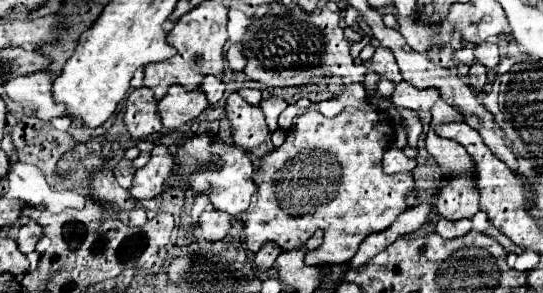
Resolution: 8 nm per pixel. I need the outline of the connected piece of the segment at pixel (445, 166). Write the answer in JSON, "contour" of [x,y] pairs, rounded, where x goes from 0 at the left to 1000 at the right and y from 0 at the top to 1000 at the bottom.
{"contour":[[[805,348],[797,369],[794,369],[794,389],[797,389],[797,410],[790,423],[790,451],[783,464],[783,505],[790,519],[790,532],[801,539],[801,553],[808,560],[812,587],[816,587],[816,635],[808,642],[808,655],[801,655],[797,669],[783,676],[779,689],[772,689],[768,703],[753,710],[750,724],[742,724],[731,751],[727,751],[727,771],[720,771],[716,785],[702,792],[702,799],[683,799],[676,805],[676,819],[661,840],[657,867],[646,881],[643,894],[643,915],[661,915],[669,901],[676,901],[691,867],[705,860],[716,833],[724,833],[731,819],[731,805],[738,799],[750,799],[750,792],[761,792],[768,785],[783,751],[786,751],[786,730],[790,724],[805,724],[812,737],[820,737],[823,751],[842,751],[842,744],[871,744],[875,724],[882,724],[882,642],[878,642],[878,601],[875,601],[875,580],[871,580],[871,546],[867,532],[856,519],[853,498],[845,498],[838,478],[823,478],[823,471],[812,471],[805,464],[801,437],[808,423],[831,423],[831,410],[853,410],[853,389],[838,382],[838,369],[831,369],[827,355],[820,348]]]}

